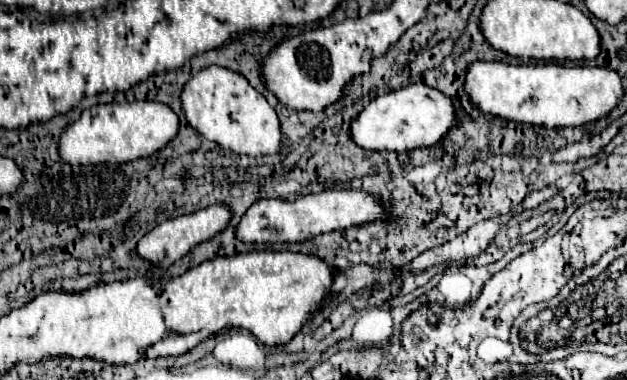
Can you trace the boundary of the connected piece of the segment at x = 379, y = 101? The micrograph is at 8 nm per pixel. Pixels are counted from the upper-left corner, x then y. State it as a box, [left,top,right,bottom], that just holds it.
[351,83,459,153]

